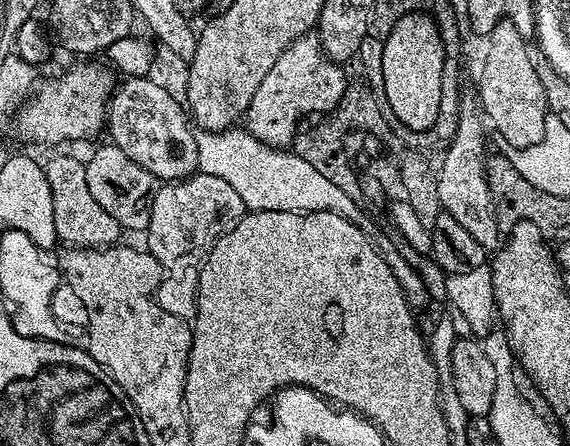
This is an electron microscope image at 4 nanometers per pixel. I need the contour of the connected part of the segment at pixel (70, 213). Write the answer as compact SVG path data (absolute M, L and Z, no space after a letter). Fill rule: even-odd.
M53 155L44 160L45 176L51 185L51 205L55 208L55 233L65 247L112 247L123 235L123 229L87 186L85 164L73 155Z

